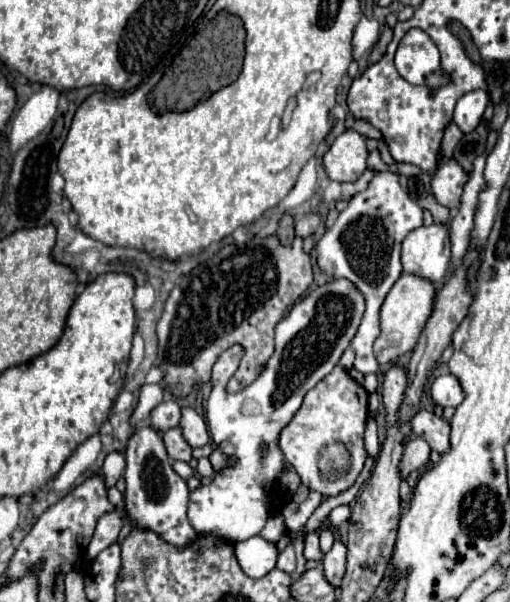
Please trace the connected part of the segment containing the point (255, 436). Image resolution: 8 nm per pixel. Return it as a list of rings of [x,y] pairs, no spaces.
[[[333,279],[319,287],[313,287],[313,291],[307,297],[303,297],[299,303],[295,303],[291,313],[277,325],[275,353],[267,361],[263,373],[251,385],[247,385],[243,391],[237,391],[237,393],[227,393],[225,383],[231,379],[231,375],[235,373],[235,369],[239,365],[241,347],[233,345],[225,353],[219,355],[219,359],[213,367],[213,391],[207,401],[207,423],[209,423],[211,439],[215,441],[215,445],[223,453],[235,455],[237,463],[231,467],[225,467],[223,471],[219,471],[219,475],[209,485],[201,485],[199,489],[195,489],[191,493],[189,523],[193,525],[193,529],[199,535],[211,533],[211,535],[217,535],[227,541],[243,541],[253,535],[259,535],[259,531],[263,529],[265,521],[269,519],[269,515],[273,511],[271,499],[277,495],[275,491],[265,491],[265,485],[269,481],[275,481],[279,471],[285,465],[285,459],[277,445],[279,433],[299,411],[299,407],[305,399],[305,393],[309,389],[313,389],[339,363],[343,351],[351,345],[351,339],[355,337],[355,331],[363,319],[363,311],[365,311],[363,293],[349,279]]]

